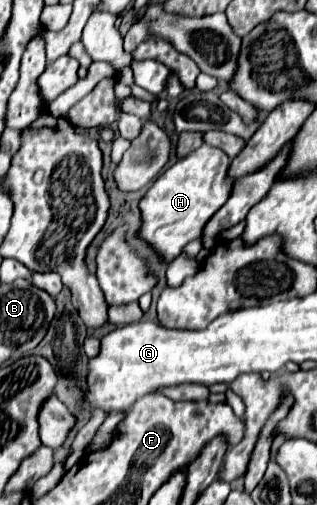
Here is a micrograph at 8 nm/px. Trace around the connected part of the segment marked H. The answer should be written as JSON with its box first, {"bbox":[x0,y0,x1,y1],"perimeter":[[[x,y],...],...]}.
{"bbox":[141,144,233,260],"perimeter":[[[203,144],[201,148],[189,152],[177,164],[173,164],[165,174],[161,174],[141,200],[141,236],[165,258],[173,260],[181,254],[183,246],[203,234],[209,218],[227,202],[233,178],[227,176],[229,156],[223,150]]]}

